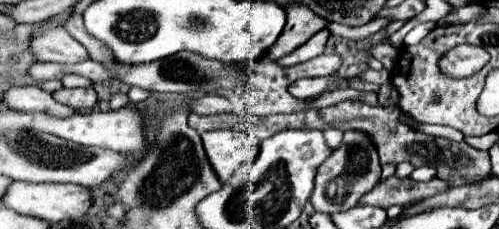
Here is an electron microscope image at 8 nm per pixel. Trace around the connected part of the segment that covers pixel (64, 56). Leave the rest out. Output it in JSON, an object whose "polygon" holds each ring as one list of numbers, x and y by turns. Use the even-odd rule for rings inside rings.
{"polygon":[[48,27,36,33,32,39,32,51,38,61,80,63,88,59,86,47,72,39,64,27]]}

